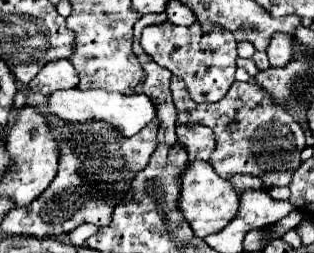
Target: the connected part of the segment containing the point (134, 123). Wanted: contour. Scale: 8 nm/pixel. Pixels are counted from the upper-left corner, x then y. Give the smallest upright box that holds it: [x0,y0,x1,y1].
[46,89,156,137]

